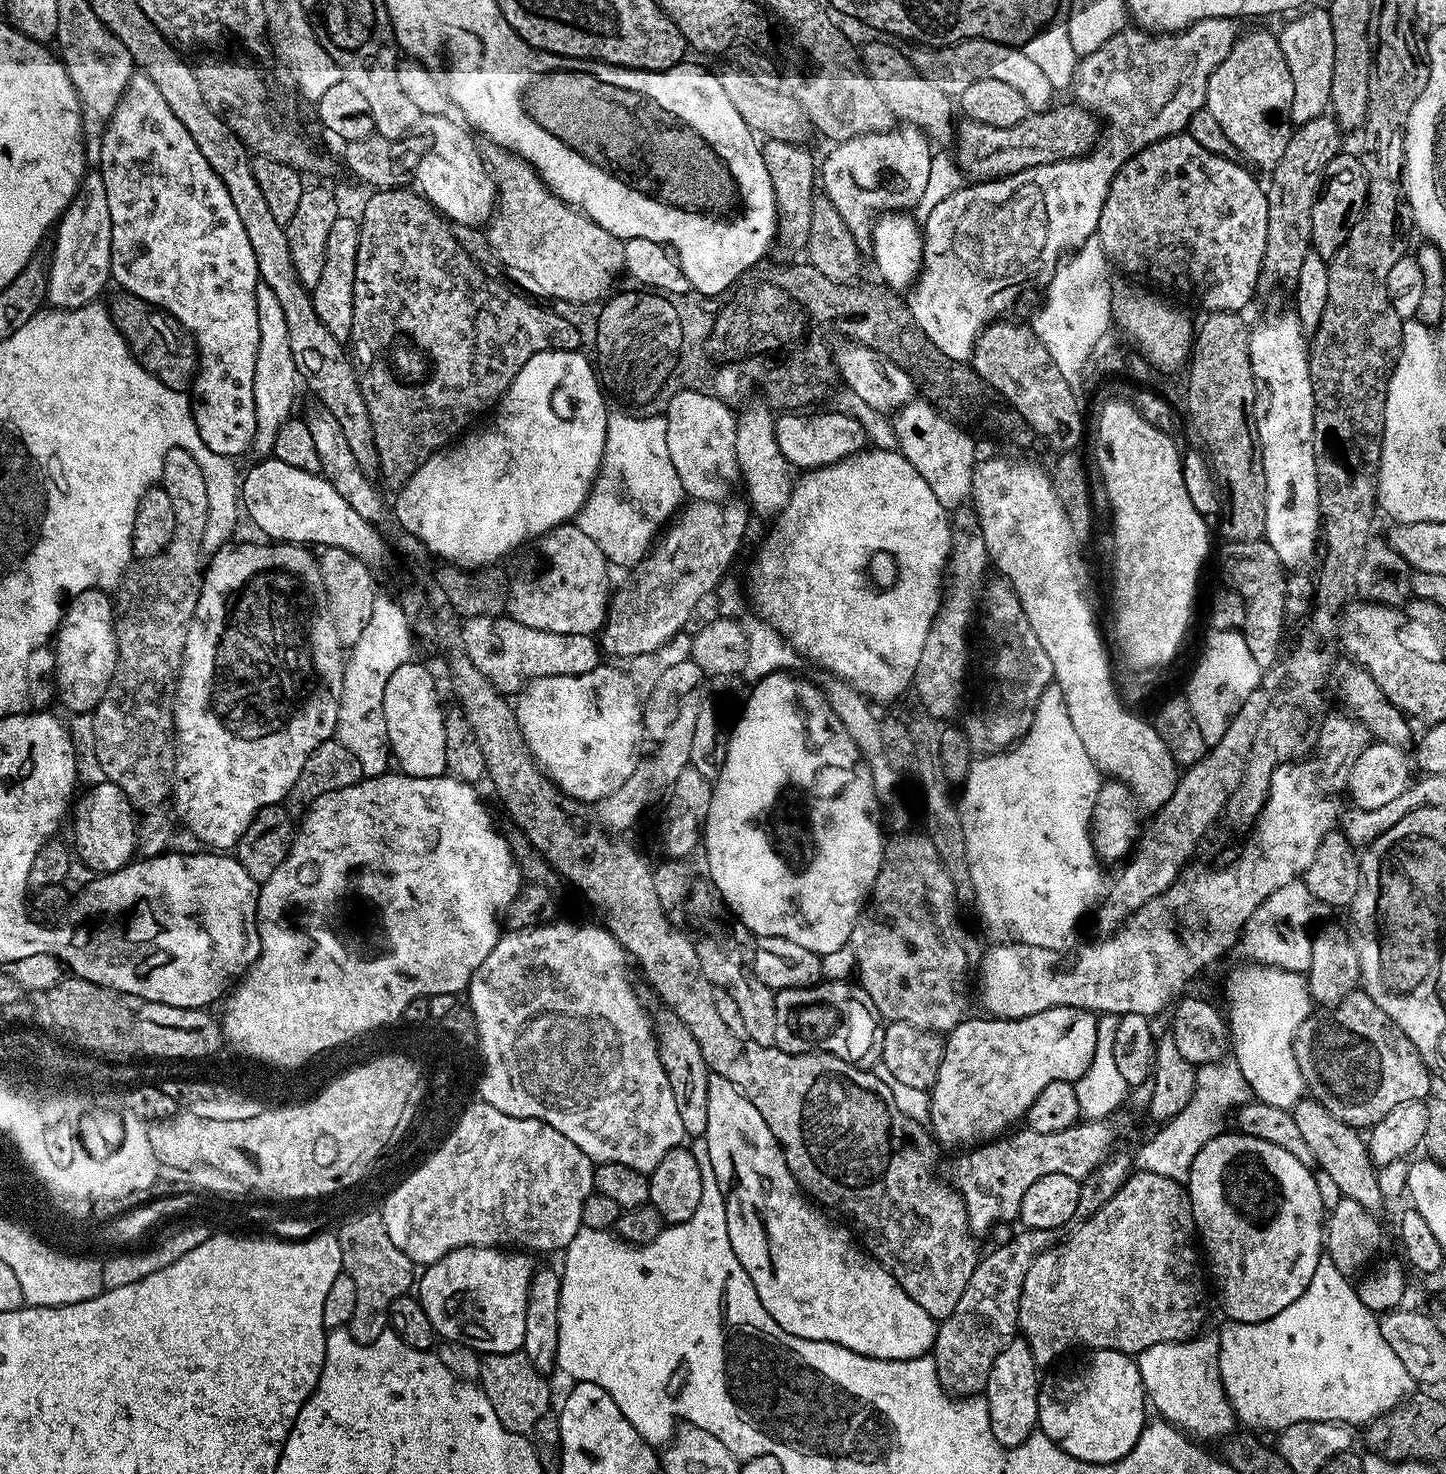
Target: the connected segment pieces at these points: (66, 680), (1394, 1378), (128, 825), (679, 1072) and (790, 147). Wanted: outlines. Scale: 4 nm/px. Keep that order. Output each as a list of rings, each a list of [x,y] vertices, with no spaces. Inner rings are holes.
[[[93,590],[75,597],[65,607],[64,617],[60,620],[60,627],[54,637],[56,649],[56,686],[58,700],[69,708],[69,713],[95,713],[102,702],[106,690],[112,684],[112,675],[116,672],[116,613],[114,600],[107,591]]]
[[[1327,1254],[1321,1255],[1318,1270],[1314,1270],[1314,1278],[1310,1278],[1310,1286],[1306,1286],[1304,1293],[1294,1302],[1290,1302],[1290,1306],[1286,1306],[1286,1310],[1282,1310],[1282,1314],[1274,1314],[1274,1318],[1263,1320],[1257,1324],[1228,1322],[1225,1323],[1224,1329],[1219,1329],[1221,1382],[1224,1384],[1225,1394],[1232,1405],[1235,1419],[1240,1419],[1245,1424],[1245,1429],[1265,1428],[1266,1431],[1276,1434],[1298,1422],[1326,1422],[1327,1420],[1335,1420],[1337,1424],[1349,1426],[1357,1426],[1356,1424],[1366,1426],[1372,1420],[1377,1420],[1384,1412],[1388,1412],[1413,1395],[1414,1381],[1410,1370],[1406,1370],[1406,1366],[1402,1366],[1402,1358],[1398,1358],[1398,1354],[1394,1354],[1394,1350],[1390,1350],[1390,1342],[1386,1342],[1386,1338],[1382,1338],[1377,1313],[1366,1307],[1362,1298],[1358,1298],[1353,1281],[1348,1280],[1351,1279],[1342,1270],[1338,1270],[1338,1266],[1334,1266],[1334,1262]]]
[[[110,783],[94,785],[89,787],[74,804],[74,816],[76,812],[76,844],[74,843],[74,852],[78,860],[86,866],[93,869],[96,874],[106,872],[116,872],[119,868],[124,868],[132,863],[138,852],[136,843],[136,833],[138,831],[138,812],[122,794],[118,786]]]
[[[667,1010],[661,1011],[661,1013],[661,1016],[657,1015],[654,1020],[656,1049],[660,1052],[660,1062],[666,1072],[666,1078],[670,1082],[670,1090],[674,1094],[674,1106],[682,1118],[682,1130],[685,1137],[700,1138],[703,1137],[706,1130],[706,1094],[708,1093],[710,1069],[702,1058],[702,1050],[698,1050],[698,1042],[694,1042],[694,1036],[690,1034],[690,1030],[686,1030],[686,1026],[674,1013]]]
[[[765,139],[762,144],[764,161],[766,162],[766,174],[770,174],[770,186],[774,186],[774,198],[776,199],[776,214],[778,217],[778,240],[785,244],[790,251],[796,252],[807,249],[810,238],[810,218],[812,217],[812,198],[815,185],[818,180],[818,164],[812,161],[812,156],[807,152],[804,144],[791,144],[782,140]]]

